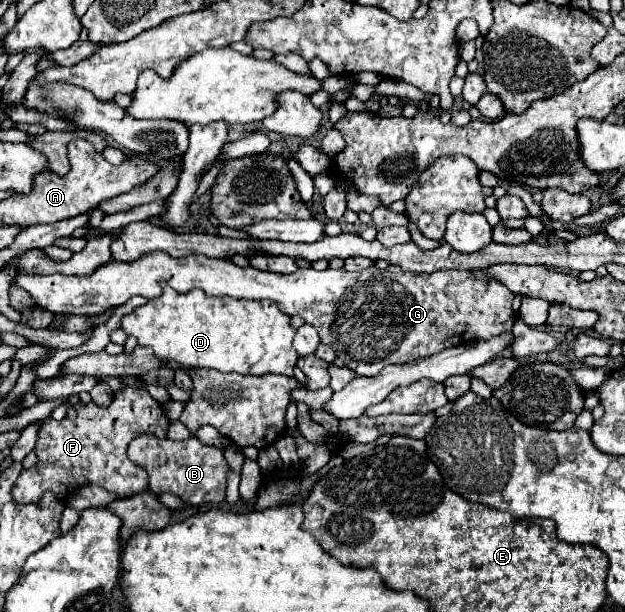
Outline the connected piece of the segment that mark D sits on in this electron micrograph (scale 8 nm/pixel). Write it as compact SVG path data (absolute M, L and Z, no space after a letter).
M164 288L164 294L148 300L144 306L138 306L134 312L122 316L120 330L138 340L138 346L148 346L154 350L156 358L176 362L184 368L214 368L218 372L238 372L262 376L266 372L292 376L292 368L298 360L298 354L292 348L294 328L290 326L290 316L278 312L278 306L270 300L236 300L230 296L214 298L206 296L202 290L194 288L186 294Z

